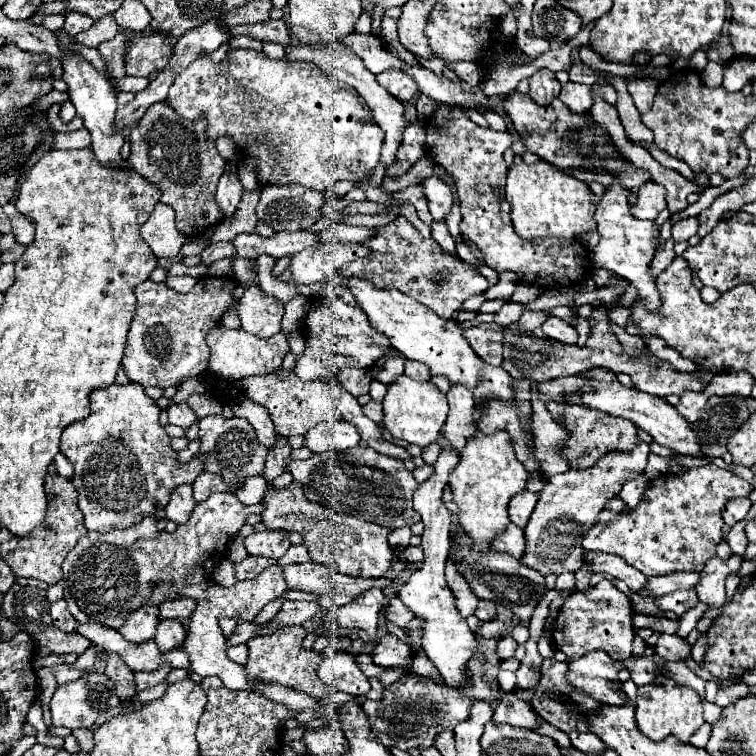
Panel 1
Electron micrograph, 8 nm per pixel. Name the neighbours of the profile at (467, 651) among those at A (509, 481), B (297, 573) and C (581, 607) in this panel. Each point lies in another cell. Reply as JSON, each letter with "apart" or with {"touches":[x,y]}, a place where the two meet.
{"A":{"touches":[453,468]},"B":"apart","C":"apart"}

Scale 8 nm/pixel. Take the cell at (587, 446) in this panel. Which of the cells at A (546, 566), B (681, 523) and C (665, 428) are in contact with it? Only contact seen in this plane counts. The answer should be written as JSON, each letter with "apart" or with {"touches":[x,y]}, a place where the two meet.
{"A":{"touches":[606,456]},"B":"apart","C":{"touches":[605,413]}}

